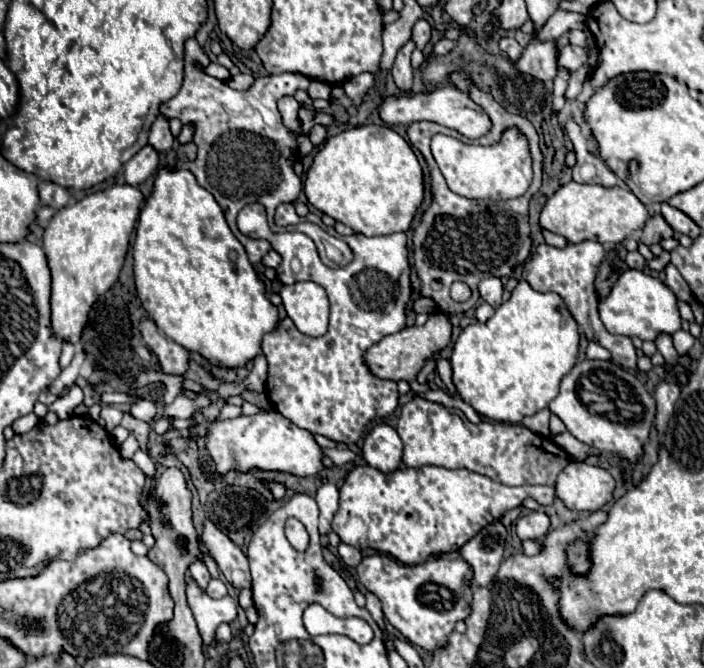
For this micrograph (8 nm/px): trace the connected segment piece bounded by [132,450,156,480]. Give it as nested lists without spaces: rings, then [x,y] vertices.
[[[142,450],[137,451],[132,460],[137,464],[137,466],[139,466],[139,468],[141,468],[147,477],[154,480],[156,468],[152,459],[146,452]]]

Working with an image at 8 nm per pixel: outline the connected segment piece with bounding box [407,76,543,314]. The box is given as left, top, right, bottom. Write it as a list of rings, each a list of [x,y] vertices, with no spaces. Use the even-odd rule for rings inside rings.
[[[449,76],[449,80],[459,90],[469,92],[477,104],[487,108],[487,114],[493,120],[493,128],[489,130],[489,134],[485,134],[477,140],[469,140],[469,138],[461,136],[459,132],[445,128],[445,126],[439,126],[439,124],[433,124],[433,122],[413,122],[407,130],[407,134],[409,134],[411,144],[421,150],[421,154],[425,156],[425,160],[429,164],[431,192],[433,192],[433,202],[431,202],[429,210],[423,214],[421,224],[413,232],[413,246],[415,246],[413,258],[415,258],[417,274],[423,282],[421,294],[433,298],[439,304],[441,312],[455,314],[455,312],[467,312],[469,308],[477,306],[477,302],[479,302],[479,292],[477,292],[479,280],[483,280],[487,276],[497,276],[497,278],[511,276],[515,266],[523,264],[529,258],[529,254],[531,254],[531,228],[529,228],[527,206],[529,206],[531,196],[541,188],[541,160],[543,160],[543,156],[539,150],[539,136],[527,118],[505,112],[505,108],[501,108],[487,92],[473,88],[473,84],[469,84],[469,80],[461,80],[461,76]],[[507,128],[517,128],[517,132],[529,140],[529,152],[531,152],[535,166],[533,166],[533,180],[531,180],[531,186],[527,188],[527,192],[519,198],[505,200],[505,202],[469,200],[469,198],[463,198],[463,196],[451,192],[439,166],[437,166],[437,162],[433,160],[431,150],[429,150],[431,136],[441,132],[441,134],[449,134],[453,138],[459,138],[465,144],[497,144]],[[455,280],[469,284],[473,296],[467,302],[459,304],[449,296],[449,286]]]

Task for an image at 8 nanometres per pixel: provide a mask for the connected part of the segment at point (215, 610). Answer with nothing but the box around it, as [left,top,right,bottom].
[187,578,237,646]

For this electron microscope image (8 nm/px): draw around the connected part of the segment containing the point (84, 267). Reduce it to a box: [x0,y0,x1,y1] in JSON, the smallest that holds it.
[43,184,143,342]

